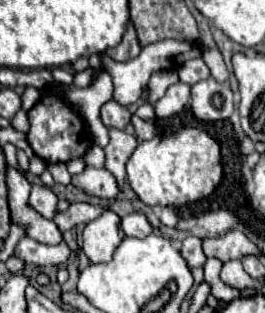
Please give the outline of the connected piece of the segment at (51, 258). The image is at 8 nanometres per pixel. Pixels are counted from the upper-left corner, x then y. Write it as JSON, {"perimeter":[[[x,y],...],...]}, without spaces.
{"perimeter":[[[24,236],[16,246],[16,256],[24,258],[28,264],[46,268],[66,264],[68,258],[72,256],[72,248],[66,244],[66,240],[62,240],[60,244],[42,244]]]}

